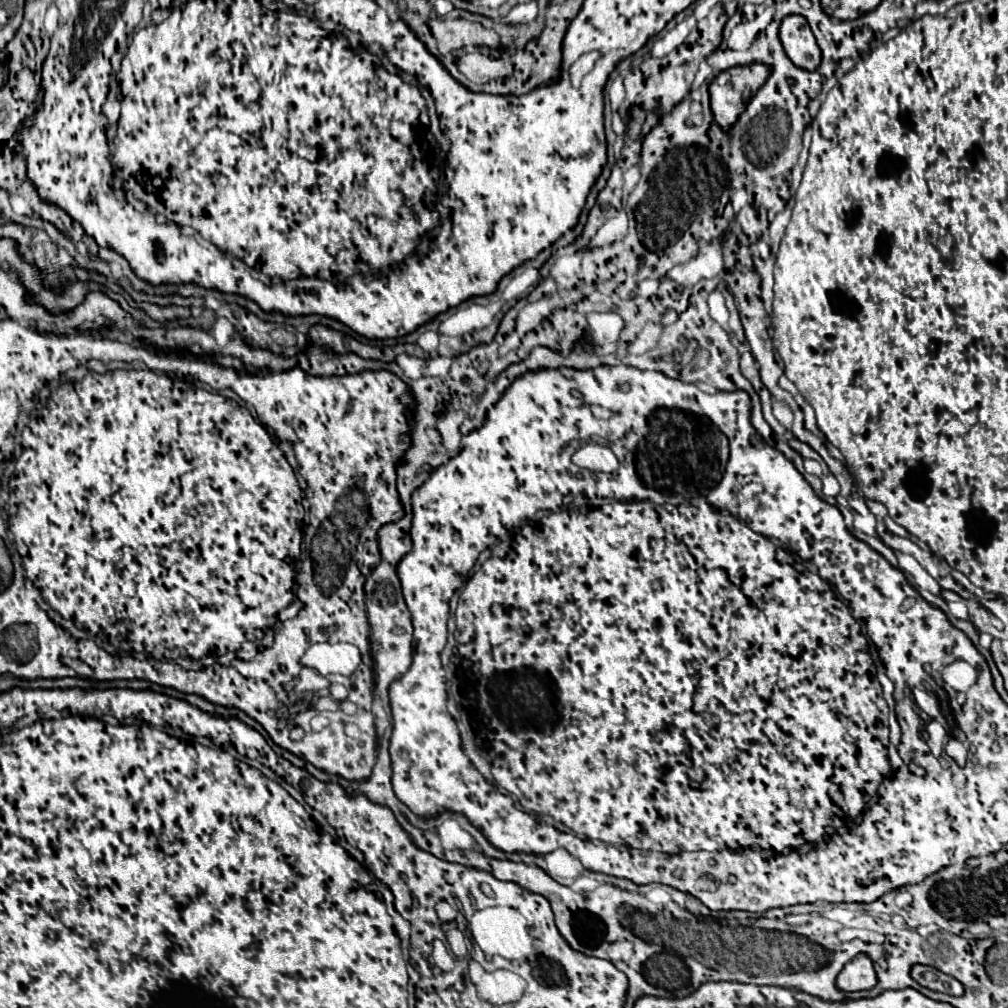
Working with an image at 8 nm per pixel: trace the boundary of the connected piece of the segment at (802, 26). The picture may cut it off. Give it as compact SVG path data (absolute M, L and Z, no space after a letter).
M788 15L780 25L780 41L790 61L806 71L814 71L822 61L822 51L808 21L802 15Z

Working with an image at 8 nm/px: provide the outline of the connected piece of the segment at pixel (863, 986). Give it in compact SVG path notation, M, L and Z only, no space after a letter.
M866 955L854 957L838 975L836 987L852 993L852 991L868 991L874 989L876 977L874 977L874 967L872 961Z

